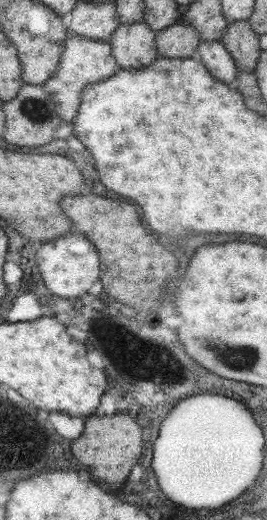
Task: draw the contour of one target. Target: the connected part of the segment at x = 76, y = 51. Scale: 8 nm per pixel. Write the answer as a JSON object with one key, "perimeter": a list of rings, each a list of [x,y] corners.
{"perimeter":[[[69,33],[69,36],[62,42],[62,48],[55,74],[49,77],[42,86],[51,100],[55,102],[61,120],[71,123],[77,115],[77,107],[79,101],[81,101],[79,100],[81,89],[89,84],[111,77],[119,66],[111,54],[110,46],[104,41],[91,40],[75,35],[75,33]]]}

